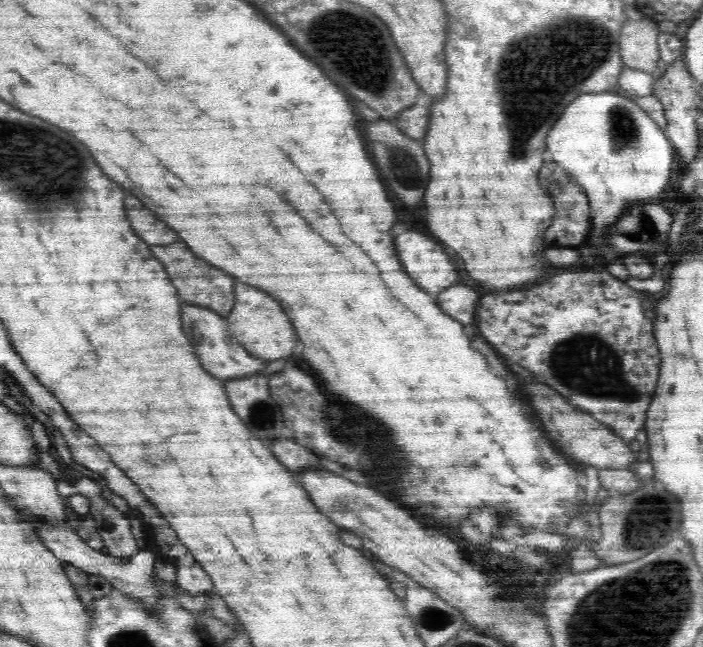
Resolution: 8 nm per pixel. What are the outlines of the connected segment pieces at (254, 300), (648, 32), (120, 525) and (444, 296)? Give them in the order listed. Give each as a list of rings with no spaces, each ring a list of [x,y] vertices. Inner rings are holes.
[[[236,284],[234,304],[236,306],[233,305],[232,312],[226,319],[233,336],[248,352],[256,357],[268,356],[266,358],[268,362],[288,358],[292,354],[298,340],[296,340],[296,334],[294,334],[294,328],[292,328],[290,320],[286,318],[286,314],[282,312],[282,308],[276,300],[272,300],[262,290],[256,290],[256,288],[246,286],[246,284]]]
[[[650,18],[642,22],[622,23],[620,32],[620,55],[624,65],[632,70],[652,75],[661,59],[658,51],[659,23]]]
[[[81,476],[75,485],[65,480],[57,480],[56,489],[60,497],[67,499],[72,494],[81,494],[91,503],[88,516],[96,521],[98,534],[104,541],[104,552],[114,559],[131,560],[139,552],[137,542],[132,534],[130,521],[110,501],[101,497],[100,483]]]
[[[449,286],[438,296],[440,308],[462,324],[474,325],[478,294],[466,286]]]

